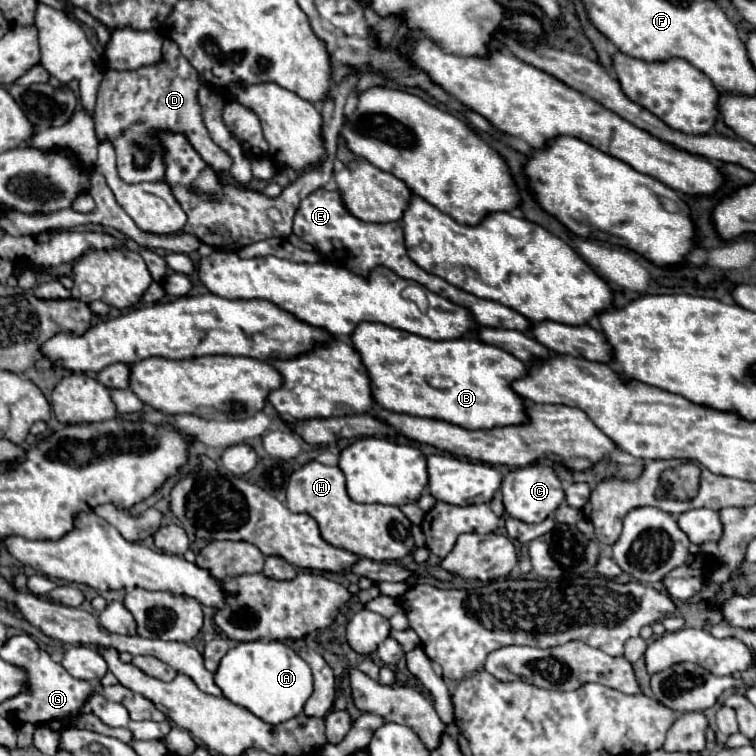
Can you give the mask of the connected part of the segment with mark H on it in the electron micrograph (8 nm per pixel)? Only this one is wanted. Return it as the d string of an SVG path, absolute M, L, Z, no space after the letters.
M313 460L293 472L287 486L287 506L291 512L303 512L315 518L323 540L329 544L375 562L401 560L415 548L409 518L397 506L353 502L345 490L345 476L337 466L325 466Z

